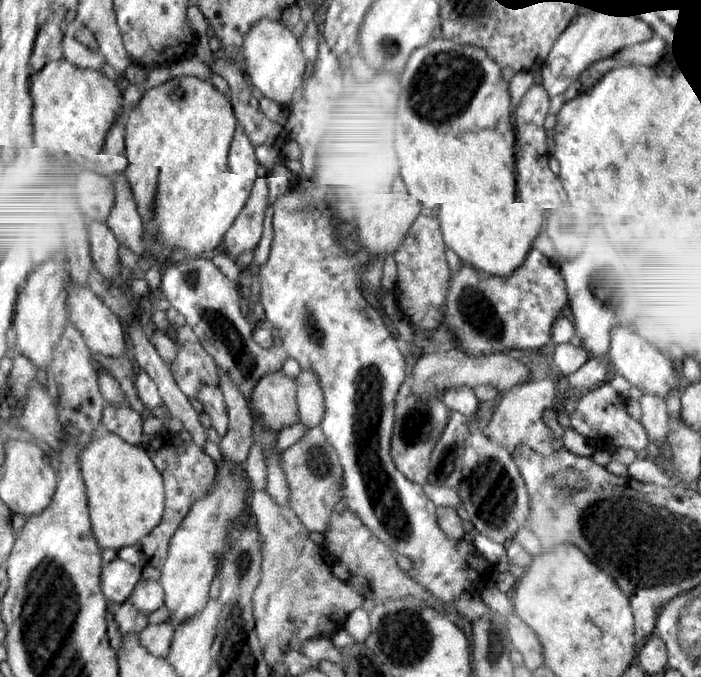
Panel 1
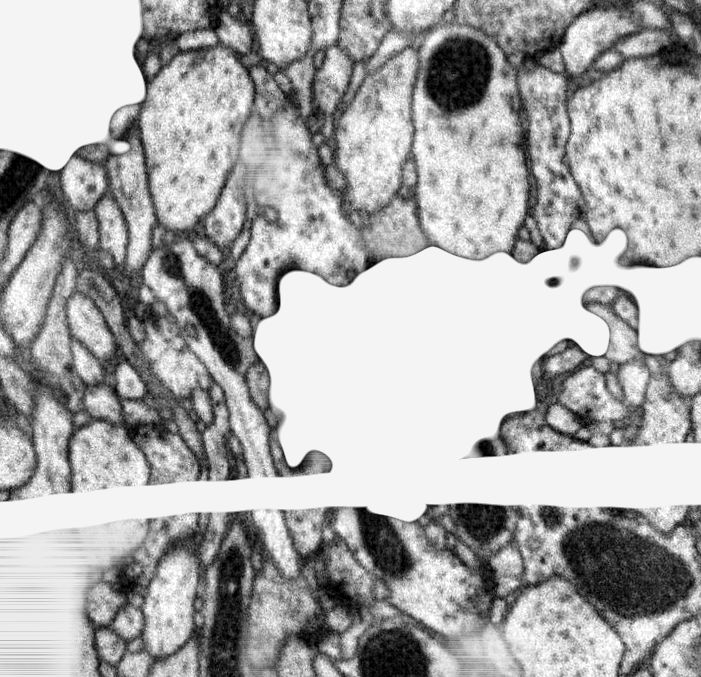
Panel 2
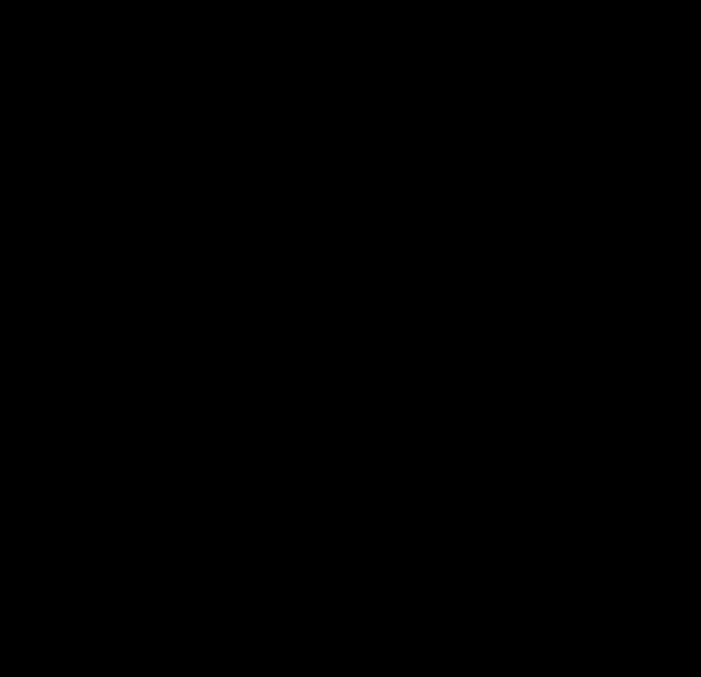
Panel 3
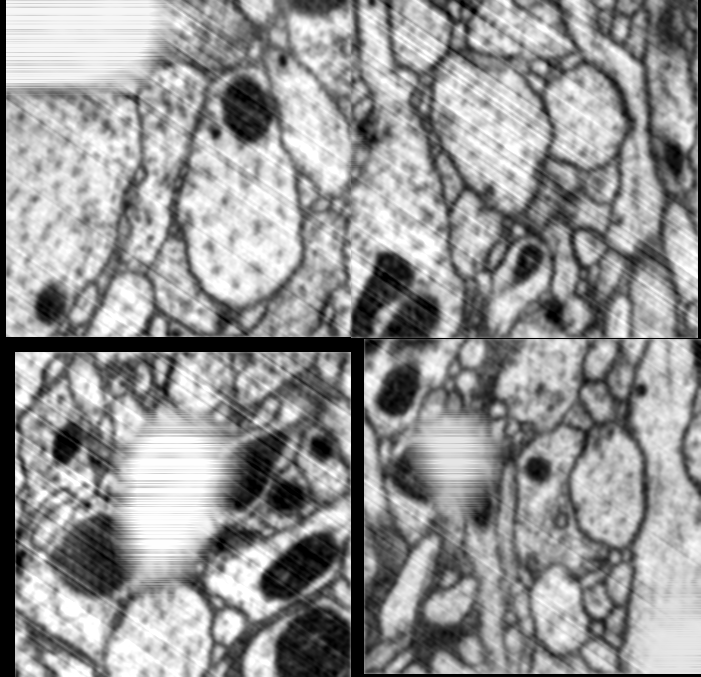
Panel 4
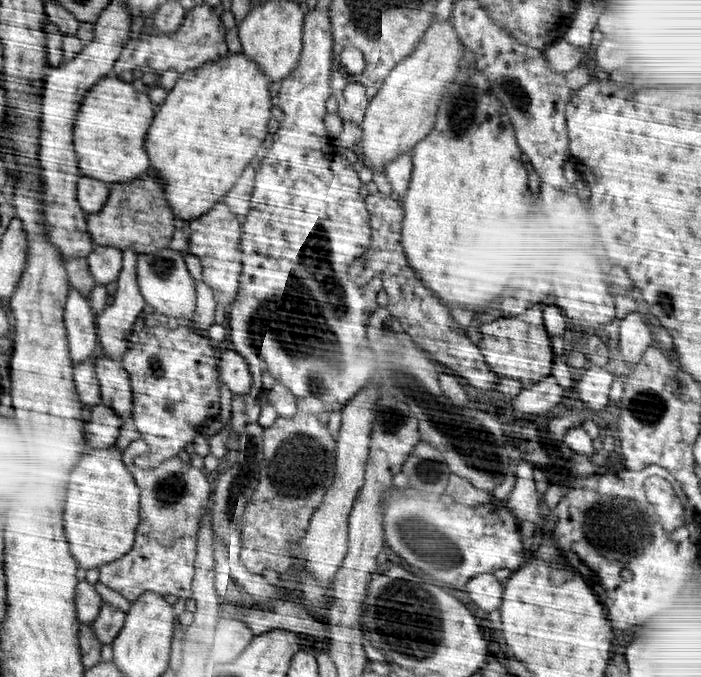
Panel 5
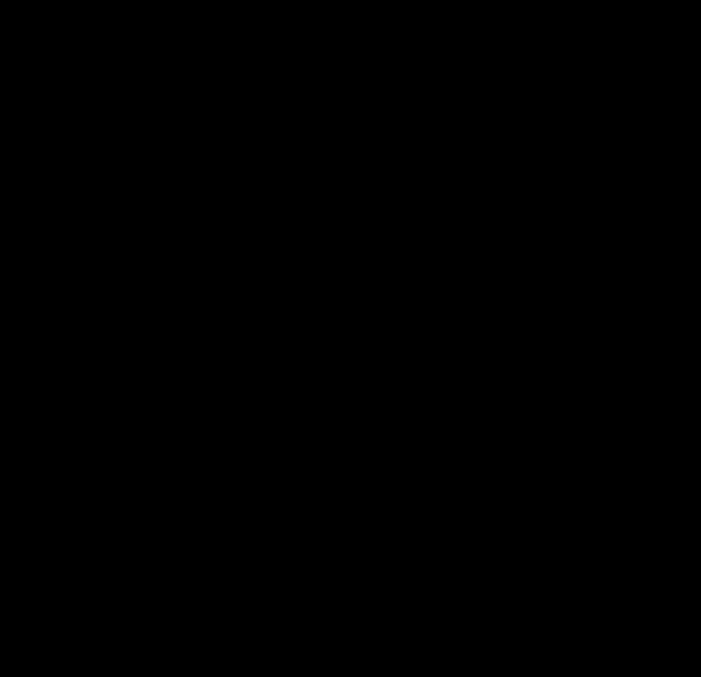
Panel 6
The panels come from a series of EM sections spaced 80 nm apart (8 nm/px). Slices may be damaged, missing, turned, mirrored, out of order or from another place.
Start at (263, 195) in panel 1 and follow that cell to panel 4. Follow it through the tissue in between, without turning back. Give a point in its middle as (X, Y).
(472, 228)

